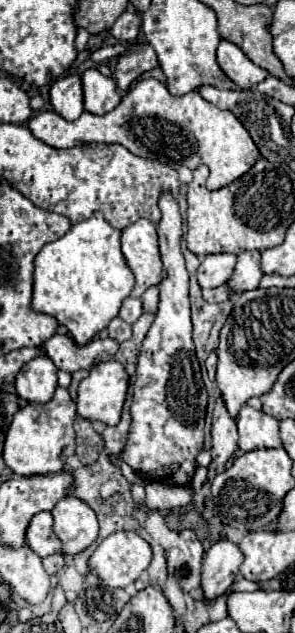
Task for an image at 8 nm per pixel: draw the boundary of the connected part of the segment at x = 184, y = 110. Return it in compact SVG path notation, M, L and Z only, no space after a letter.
M153 78L137 82L123 96L121 104L103 116L83 112L77 120L69 122L59 114L45 110L31 118L27 128L35 138L53 148L73 148L89 142L105 142L121 144L135 156L157 160L171 168L187 166L195 170L199 164L205 164L211 170L207 180L209 190L219 190L231 184L261 158L249 132L235 118L235 114L231 114L231 110L221 110L219 106L203 100L197 92L173 96L165 84Z

